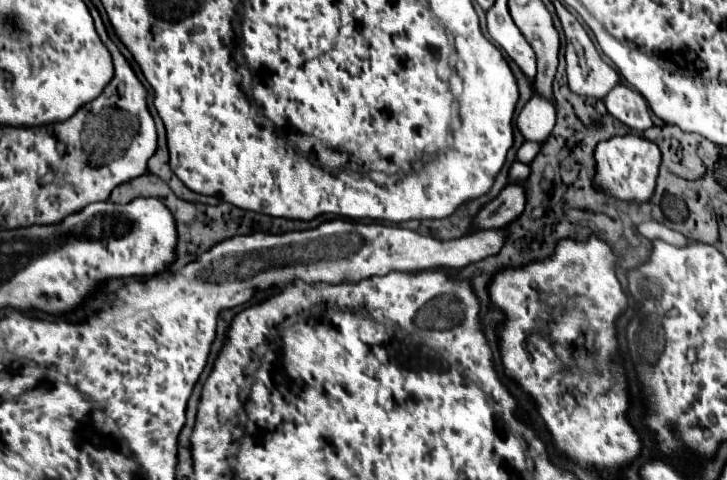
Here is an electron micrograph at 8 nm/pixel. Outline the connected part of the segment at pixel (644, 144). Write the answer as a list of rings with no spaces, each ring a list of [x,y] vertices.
[[[635,133],[613,137],[597,145],[595,161],[597,161],[595,183],[609,195],[615,195],[617,199],[625,199],[625,201],[639,201],[639,203],[643,203],[653,195],[655,179],[661,165],[661,151],[653,141]]]

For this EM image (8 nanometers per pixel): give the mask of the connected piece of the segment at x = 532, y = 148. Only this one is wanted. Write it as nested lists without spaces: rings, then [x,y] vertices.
[[[525,141],[517,152],[517,159],[525,164],[530,164],[541,149],[542,144]]]

